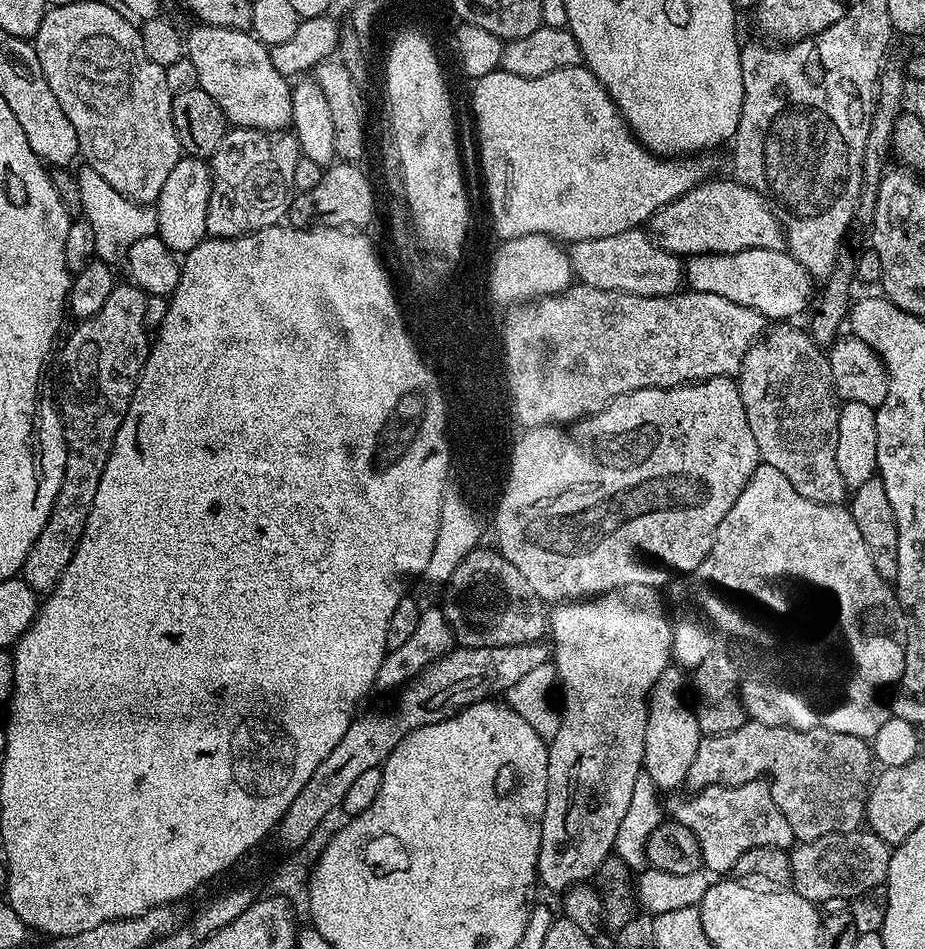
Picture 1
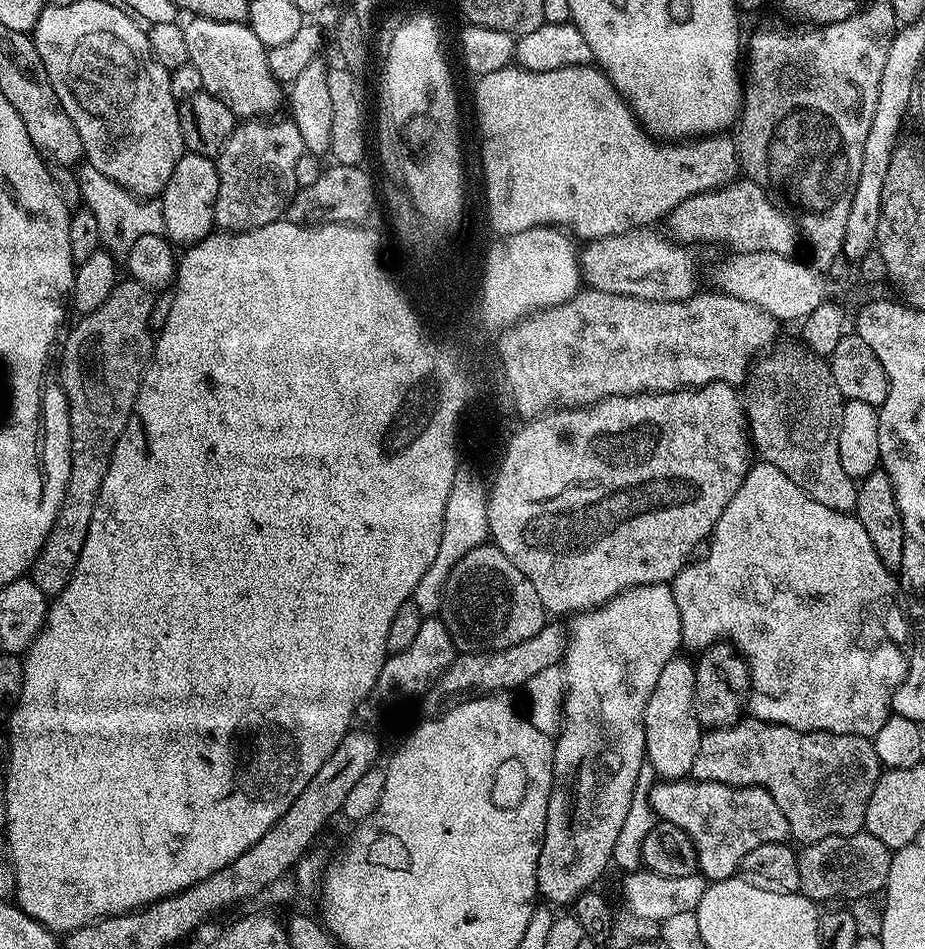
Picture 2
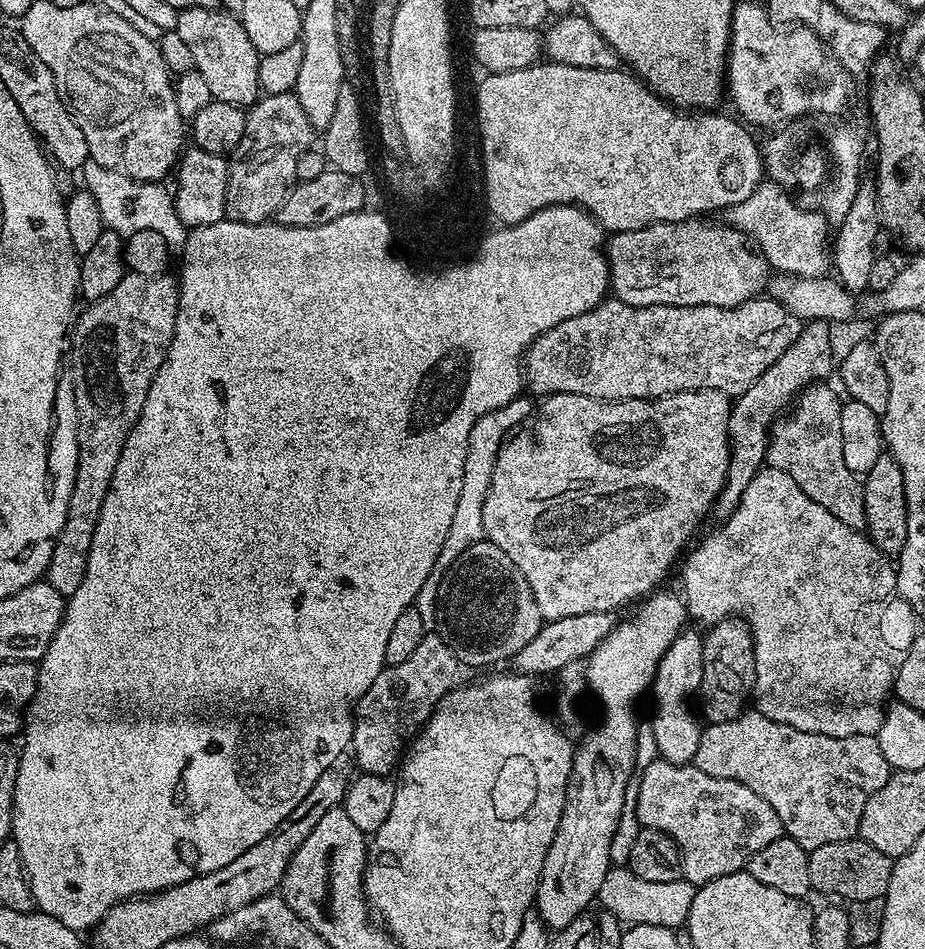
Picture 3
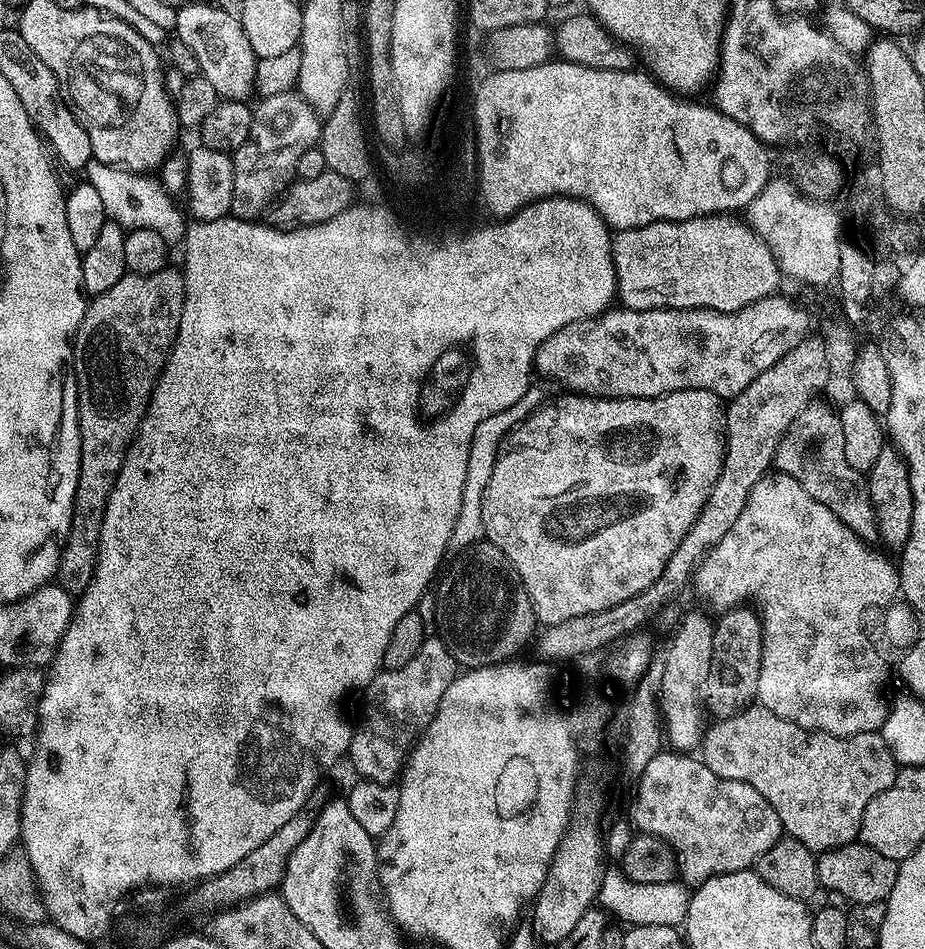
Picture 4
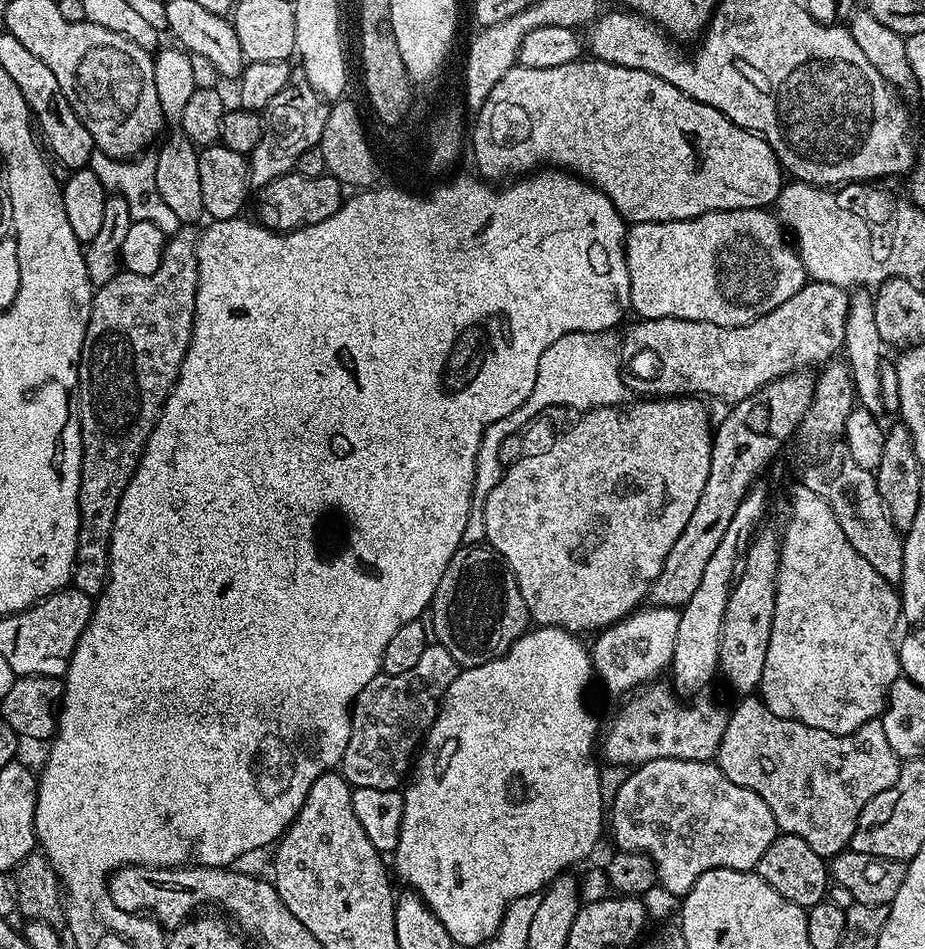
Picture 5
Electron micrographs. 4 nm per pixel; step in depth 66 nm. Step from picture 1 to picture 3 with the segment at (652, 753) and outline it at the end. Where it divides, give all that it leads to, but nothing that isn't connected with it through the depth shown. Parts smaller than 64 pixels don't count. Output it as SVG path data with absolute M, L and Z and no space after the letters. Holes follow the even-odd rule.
M685 630L678 638L674 638L674 642L670 642L670 650L662 654L658 662L656 678L650 685L652 740L656 743L657 750L660 751L657 752L659 759L669 760L671 764L691 764L696 758L702 724L694 711L693 697L700 690L703 665L704 636L701 633ZM692 708L694 713L692 713Z

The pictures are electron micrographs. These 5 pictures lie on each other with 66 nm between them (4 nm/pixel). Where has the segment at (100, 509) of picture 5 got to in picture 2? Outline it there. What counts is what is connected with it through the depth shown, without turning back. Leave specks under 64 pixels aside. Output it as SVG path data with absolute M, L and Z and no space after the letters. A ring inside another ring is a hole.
M131 278L121 279L114 286L114 290L110 290L110 298L106 298L106 302L102 302L102 306L98 306L98 310L93 312L85 312L79 317L80 321L72 328L72 333L68 336L68 341L64 344L64 369L60 372L60 380L64 383L63 399L68 402L68 413L70 414L70 434L72 435L72 453L70 454L70 478L66 486L66 494L62 506L58 510L58 514L54 518L54 526L50 530L50 534L46 538L46 542L42 546L42 550L36 555L36 560L32 563L30 569L30 578L38 586L38 590L42 590L44 595L49 598L55 598L59 592L66 590L66 586L72 577L72 568L78 562L78 558L82 554L82 542L86 542L86 530L90 530L90 518L94 518L94 506L98 498L98 490L102 490L102 478L108 472L108 460L112 457L112 451L116 445L116 439L122 434L122 430L126 430L126 422L132 416L132 407L136 401L136 395L140 389L140 377L143 376L145 368L152 361L152 350L154 347L154 324L152 328L152 296L153 293L146 286L142 286L136 280Z

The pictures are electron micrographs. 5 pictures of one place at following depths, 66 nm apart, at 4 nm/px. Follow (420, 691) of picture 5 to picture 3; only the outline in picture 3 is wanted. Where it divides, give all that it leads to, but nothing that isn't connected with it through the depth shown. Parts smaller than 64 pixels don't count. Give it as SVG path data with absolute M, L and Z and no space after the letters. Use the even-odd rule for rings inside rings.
M425 634L418 642L418 650L406 662L387 665L380 671L354 709L350 752L356 755L361 773L388 776L397 771L402 753L428 723L440 701L452 691L460 671L460 659L438 634Z

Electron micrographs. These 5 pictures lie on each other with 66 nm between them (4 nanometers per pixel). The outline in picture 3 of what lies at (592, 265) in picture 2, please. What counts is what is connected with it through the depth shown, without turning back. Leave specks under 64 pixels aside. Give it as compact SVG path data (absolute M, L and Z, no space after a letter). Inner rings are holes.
M693 218L691 220L681 220L679 224L651 224L638 230L609 235L606 240L606 255L608 257L608 283L611 295L624 304L629 304L635 308L641 308L642 306L722 306L723 308L737 308L738 305L746 303L747 300L757 299L763 293L760 292L763 288L765 291L770 280L768 261L753 247L748 237L743 232L739 232L737 228L729 228L723 222L703 224L704 222L703 219Z

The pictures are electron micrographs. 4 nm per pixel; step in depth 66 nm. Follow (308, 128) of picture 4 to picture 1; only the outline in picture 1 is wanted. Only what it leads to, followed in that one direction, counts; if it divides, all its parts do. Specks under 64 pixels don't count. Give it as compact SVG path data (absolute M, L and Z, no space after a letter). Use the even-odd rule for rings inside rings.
M229 127L222 142L218 142L218 150L210 158L212 190L206 212L208 236L218 240L233 240L236 236L248 236L263 228L277 227L287 217L292 197L297 193L294 166L300 156L300 147L291 131L260 132L257 128Z

